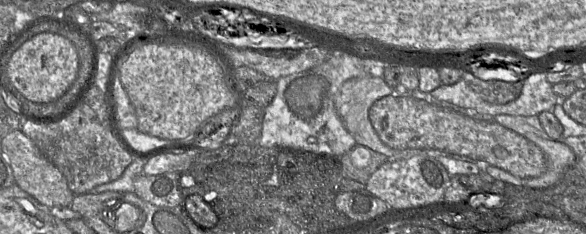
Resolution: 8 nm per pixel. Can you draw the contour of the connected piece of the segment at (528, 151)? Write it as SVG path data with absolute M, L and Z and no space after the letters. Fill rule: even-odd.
M387 95L377 99L368 115L382 142L395 150L433 149L468 156L520 178L538 177L547 170L544 152L524 136L497 123L494 117L468 117L412 95Z

